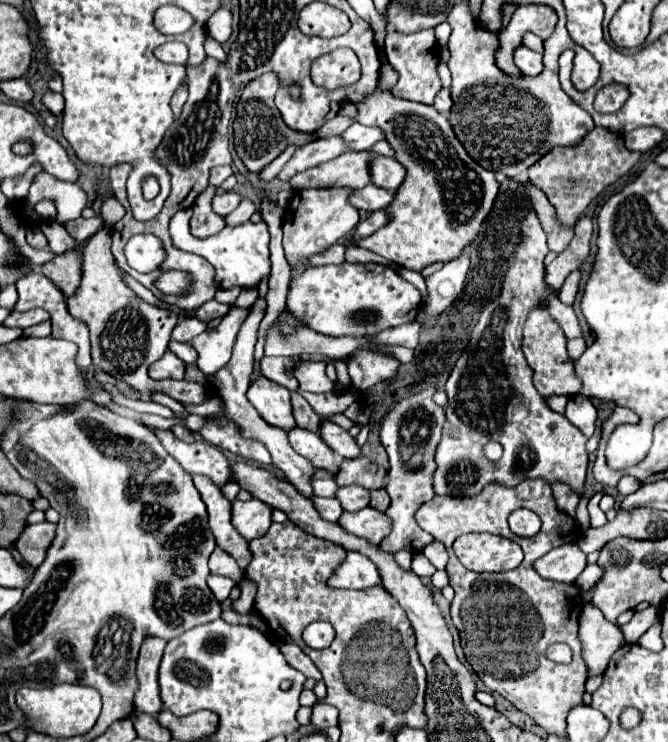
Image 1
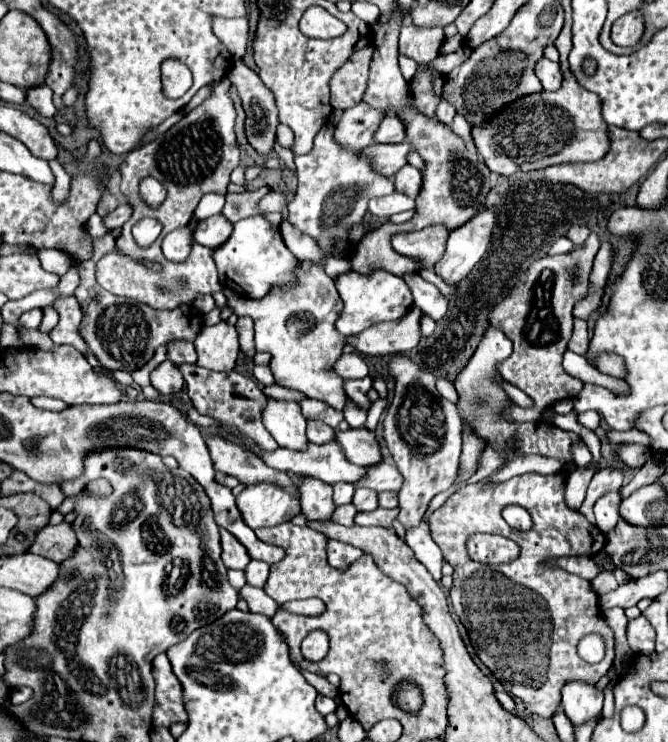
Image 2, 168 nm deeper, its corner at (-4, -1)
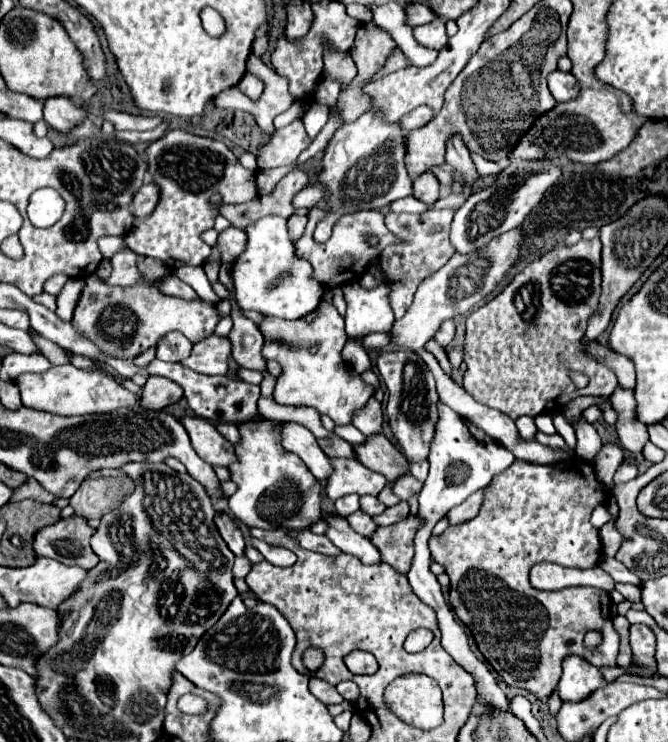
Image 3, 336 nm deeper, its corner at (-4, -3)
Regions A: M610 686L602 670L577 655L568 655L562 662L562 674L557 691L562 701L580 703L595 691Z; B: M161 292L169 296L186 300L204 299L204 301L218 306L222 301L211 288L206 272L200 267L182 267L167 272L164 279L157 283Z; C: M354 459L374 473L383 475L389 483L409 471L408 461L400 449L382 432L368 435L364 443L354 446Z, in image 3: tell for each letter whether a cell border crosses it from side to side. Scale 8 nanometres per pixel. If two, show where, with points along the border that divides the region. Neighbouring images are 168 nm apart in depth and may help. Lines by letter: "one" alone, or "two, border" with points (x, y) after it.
A: one
B: two, border (172, 272), (186, 282), (198, 297)
C: one

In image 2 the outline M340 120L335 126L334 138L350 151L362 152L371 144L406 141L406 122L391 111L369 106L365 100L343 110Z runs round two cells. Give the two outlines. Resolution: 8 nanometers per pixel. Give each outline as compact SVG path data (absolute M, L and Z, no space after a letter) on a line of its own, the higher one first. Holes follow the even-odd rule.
M360 100L350 109L343 110L341 121L335 126L334 138L344 149L362 152L374 144L376 130L390 114L391 111L377 109Z
M391 112L376 130L374 144L403 143L406 141L406 122L402 121L398 115Z

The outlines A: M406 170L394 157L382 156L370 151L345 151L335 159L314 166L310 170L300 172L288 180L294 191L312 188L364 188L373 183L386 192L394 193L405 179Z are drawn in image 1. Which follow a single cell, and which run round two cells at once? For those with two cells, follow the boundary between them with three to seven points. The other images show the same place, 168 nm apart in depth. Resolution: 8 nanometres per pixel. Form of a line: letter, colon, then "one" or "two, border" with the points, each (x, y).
A: two, border (372, 153), (367, 161), (367, 174), (371, 182)

